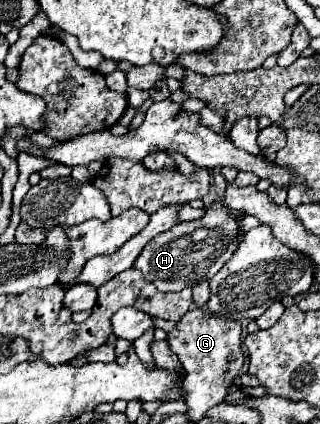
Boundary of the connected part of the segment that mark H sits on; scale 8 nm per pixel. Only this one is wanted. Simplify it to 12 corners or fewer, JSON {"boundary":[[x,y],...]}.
{"boundary":[[212,203],[144,247],[160,291],[212,279],[238,249],[240,217]]}

